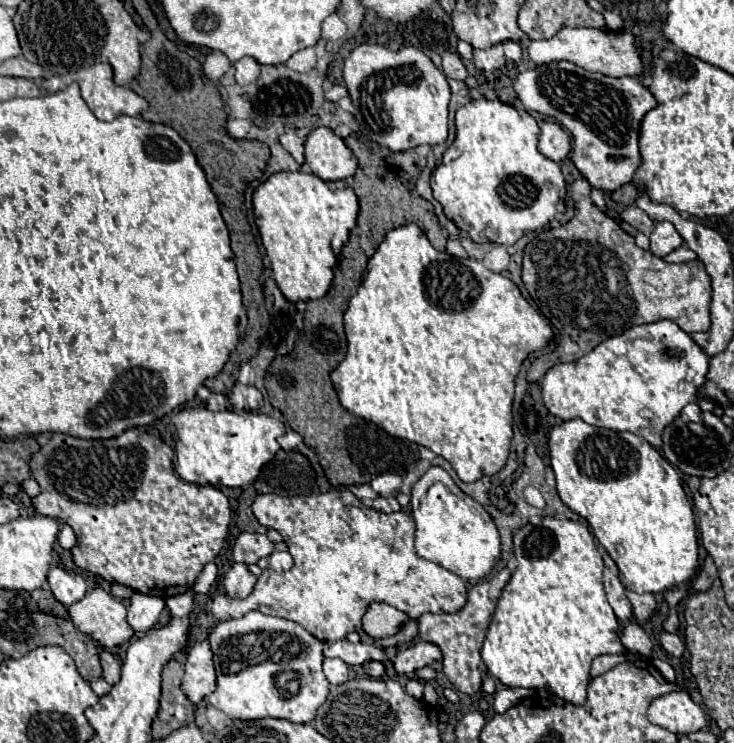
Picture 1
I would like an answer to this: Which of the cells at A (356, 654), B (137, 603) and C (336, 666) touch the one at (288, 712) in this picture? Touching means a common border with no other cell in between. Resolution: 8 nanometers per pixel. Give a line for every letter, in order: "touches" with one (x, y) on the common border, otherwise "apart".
A: touches (322, 650)
B: apart
C: touches (324, 673)

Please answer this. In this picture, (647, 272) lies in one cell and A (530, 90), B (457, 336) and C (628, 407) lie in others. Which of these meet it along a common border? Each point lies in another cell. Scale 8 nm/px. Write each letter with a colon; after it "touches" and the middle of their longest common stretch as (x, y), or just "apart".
A: touches (589, 182)
B: touches (545, 318)
C: touches (616, 335)

